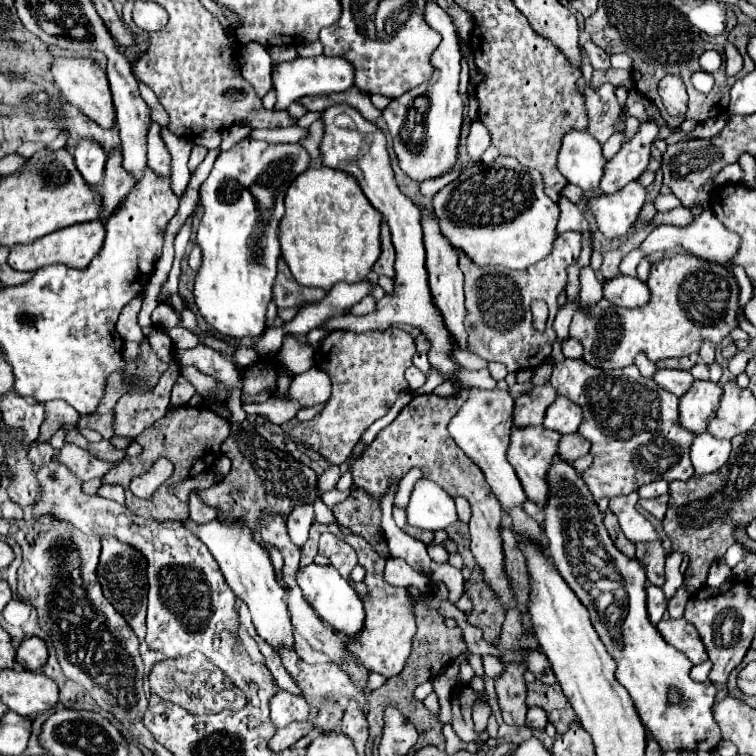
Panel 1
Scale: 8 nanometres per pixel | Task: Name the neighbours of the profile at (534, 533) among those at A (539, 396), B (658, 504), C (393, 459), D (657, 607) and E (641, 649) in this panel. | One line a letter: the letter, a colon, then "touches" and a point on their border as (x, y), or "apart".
A: touches (512, 413)
B: apart
C: touches (469, 458)
D: apart
E: touches (544, 535)

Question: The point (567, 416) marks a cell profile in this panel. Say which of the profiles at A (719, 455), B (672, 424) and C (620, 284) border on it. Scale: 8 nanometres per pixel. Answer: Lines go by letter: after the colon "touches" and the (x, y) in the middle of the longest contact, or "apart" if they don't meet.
A: apart
B: touches (575, 403)
C: apart

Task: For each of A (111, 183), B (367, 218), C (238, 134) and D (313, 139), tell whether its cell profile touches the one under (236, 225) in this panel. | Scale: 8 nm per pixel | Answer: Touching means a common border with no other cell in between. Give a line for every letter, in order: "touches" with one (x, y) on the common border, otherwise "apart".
A: apart
B: touches (284, 209)
C: touches (235, 143)
D: touches (306, 150)

